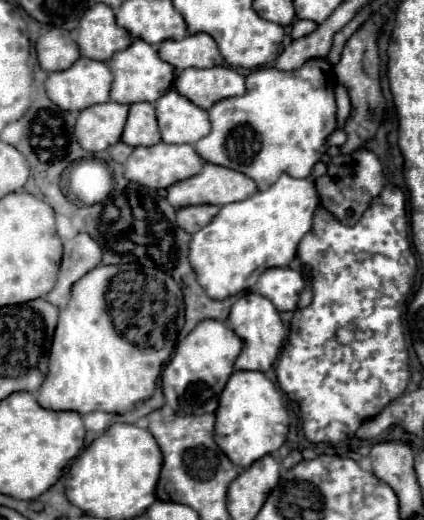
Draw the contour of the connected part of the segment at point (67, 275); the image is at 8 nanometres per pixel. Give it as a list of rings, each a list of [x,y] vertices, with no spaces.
[[[80,233],[74,239],[66,241],[58,281],[54,285],[54,293],[50,293],[52,295],[50,301],[62,307],[70,295],[70,287],[90,269],[98,267],[100,261],[102,261],[102,249],[90,235]]]

